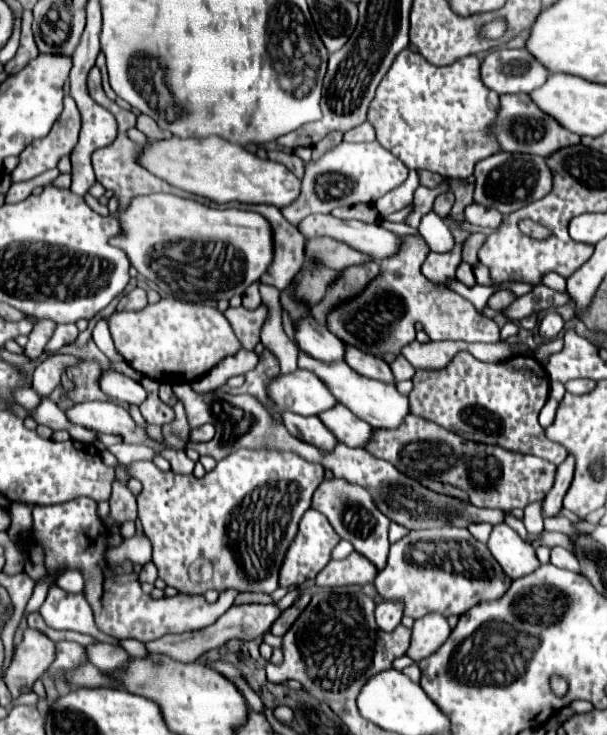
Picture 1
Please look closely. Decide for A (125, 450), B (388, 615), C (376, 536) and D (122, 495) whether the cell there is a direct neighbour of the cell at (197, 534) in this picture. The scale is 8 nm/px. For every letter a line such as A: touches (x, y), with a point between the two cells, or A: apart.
A: touches (138, 460)
B: apart
C: touches (314, 492)
D: touches (137, 507)

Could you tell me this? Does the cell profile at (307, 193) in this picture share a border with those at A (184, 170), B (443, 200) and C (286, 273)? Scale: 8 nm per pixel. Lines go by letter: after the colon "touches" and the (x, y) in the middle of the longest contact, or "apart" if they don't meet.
A: touches (296, 196)
B: apart
C: touches (287, 219)

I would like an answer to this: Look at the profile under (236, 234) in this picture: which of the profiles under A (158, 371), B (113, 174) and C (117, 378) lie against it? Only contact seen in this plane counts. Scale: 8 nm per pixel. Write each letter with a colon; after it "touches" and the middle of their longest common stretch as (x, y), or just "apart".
A: touches (186, 301)
B: touches (156, 192)
C: apart

